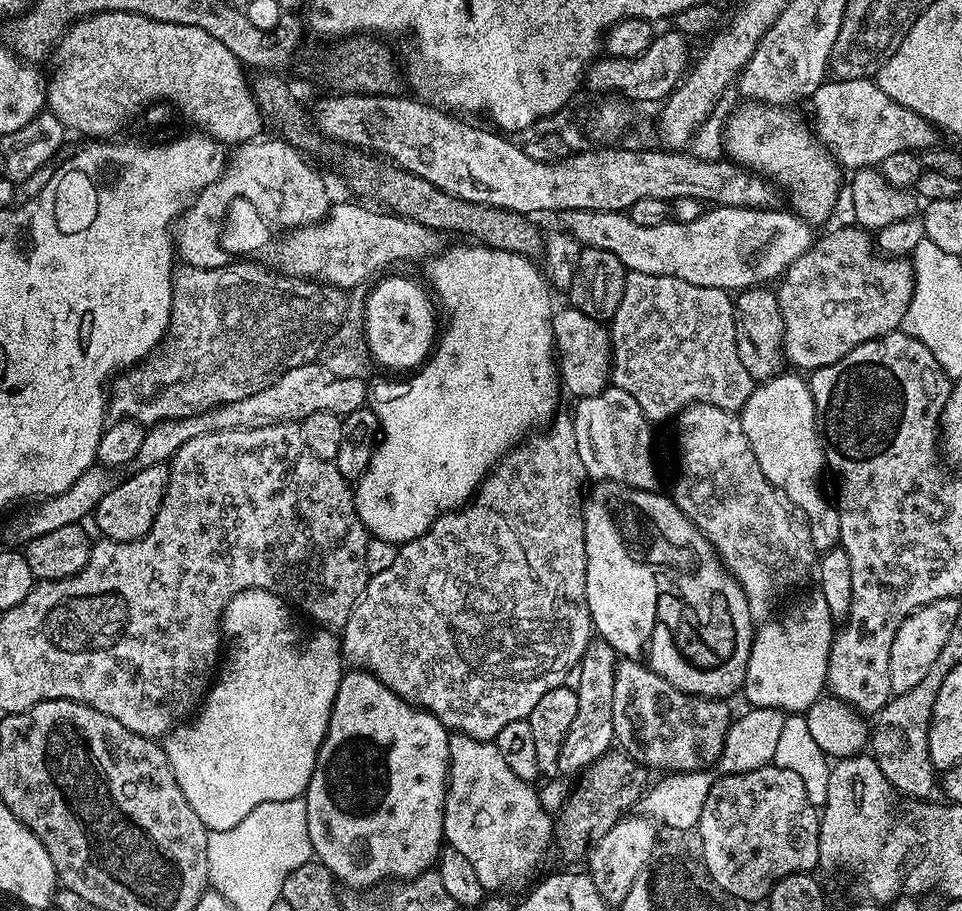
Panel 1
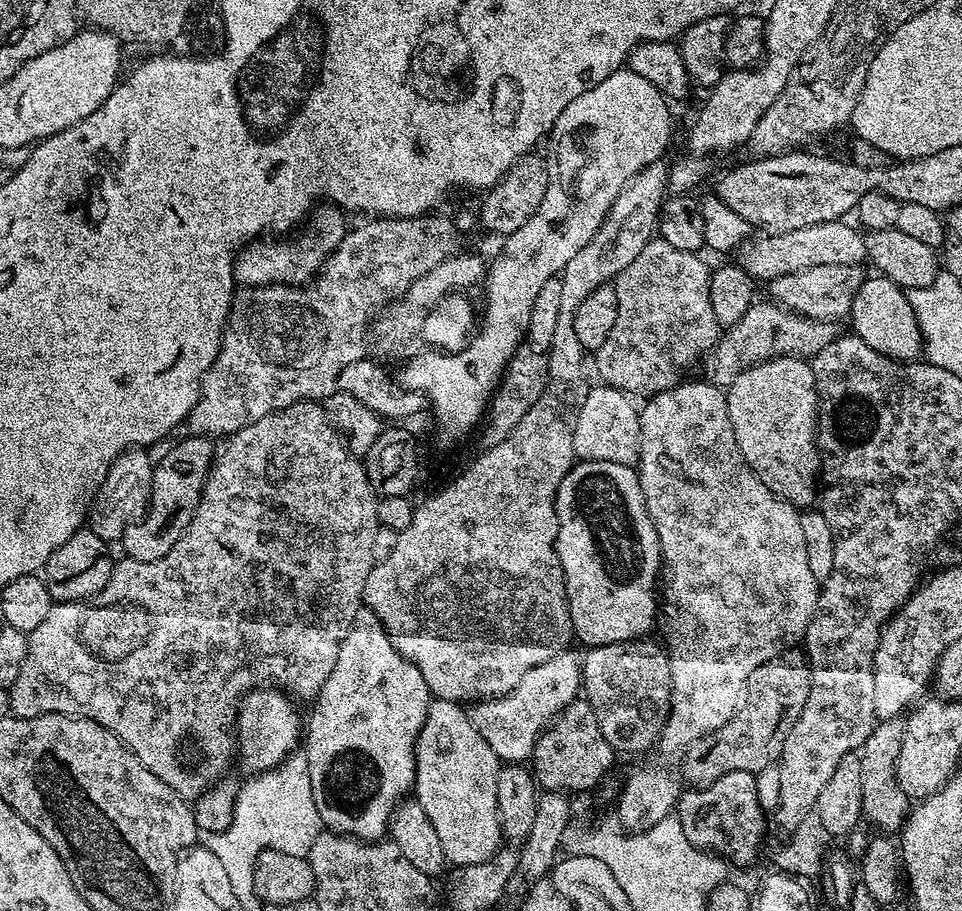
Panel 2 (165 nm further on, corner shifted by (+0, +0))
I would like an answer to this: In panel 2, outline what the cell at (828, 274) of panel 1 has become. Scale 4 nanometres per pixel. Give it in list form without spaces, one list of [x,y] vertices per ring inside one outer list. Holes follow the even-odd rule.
[[[767,302],[768,304],[753,303],[752,307],[734,322],[721,335],[720,340],[712,347],[710,361],[712,360],[711,383],[727,386],[738,378],[748,368],[761,364],[775,356],[799,356],[811,358],[818,354],[838,335],[837,325],[826,320],[811,320],[809,316],[800,316],[791,312],[783,304]]]

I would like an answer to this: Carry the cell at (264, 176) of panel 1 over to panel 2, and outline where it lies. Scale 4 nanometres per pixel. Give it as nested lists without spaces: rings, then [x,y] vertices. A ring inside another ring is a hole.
[[[324,206],[328,208],[317,207],[311,213],[310,221],[312,225],[308,228],[305,236],[297,238],[293,244],[260,244],[264,242],[252,242],[247,245],[245,252],[237,251],[232,265],[232,274],[235,283],[240,286],[259,286],[261,284],[294,284],[303,286],[313,279],[321,271],[322,265],[327,260],[328,255],[340,245],[346,231],[344,224],[345,213],[335,206]]]

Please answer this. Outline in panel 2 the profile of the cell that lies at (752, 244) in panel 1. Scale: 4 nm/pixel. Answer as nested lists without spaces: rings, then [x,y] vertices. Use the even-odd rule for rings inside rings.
[[[844,220],[802,226],[800,230],[790,230],[788,234],[781,236],[760,234],[757,237],[757,240],[749,239],[739,252],[741,251],[740,256],[745,260],[741,261],[746,265],[748,273],[760,282],[771,282],[778,276],[806,270],[810,266],[863,265],[868,255],[863,235],[859,231],[856,233]]]

